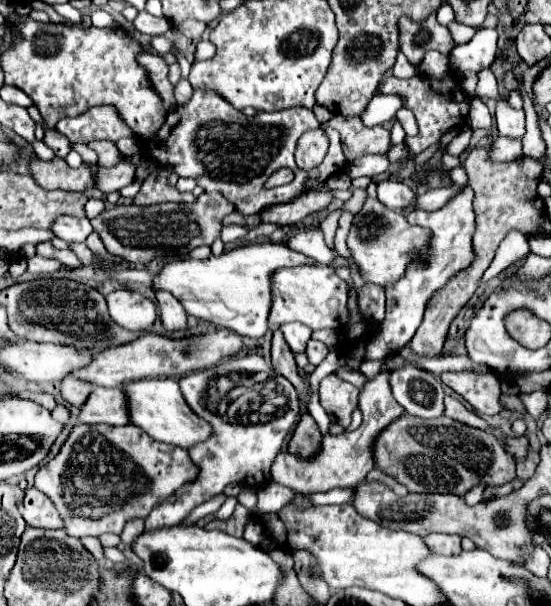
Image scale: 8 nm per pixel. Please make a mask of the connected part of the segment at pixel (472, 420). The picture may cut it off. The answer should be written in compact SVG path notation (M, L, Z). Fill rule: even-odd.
M446 396L446 398L444 398L444 416L452 418L452 420L458 420L458 422L462 422L462 424L480 428L480 430L488 430L486 420L482 420L480 416L476 416L472 410L468 410L468 408L466 408L458 398L454 398L454 396Z

